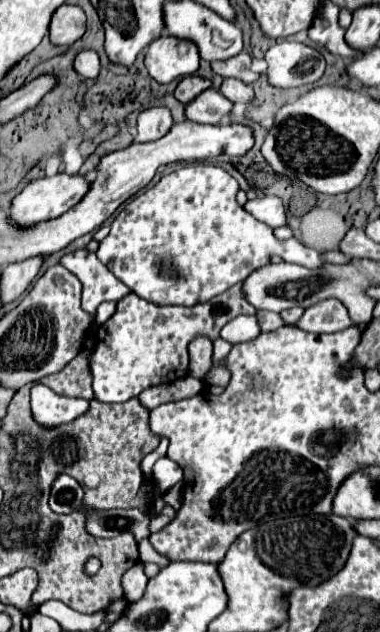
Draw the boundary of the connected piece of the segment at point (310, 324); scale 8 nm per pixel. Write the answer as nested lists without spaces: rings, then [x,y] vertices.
[[[328,298],[324,302],[318,302],[316,306],[306,308],[302,318],[298,320],[298,328],[304,332],[338,332],[348,328],[350,324],[352,322],[346,306],[336,298]]]

